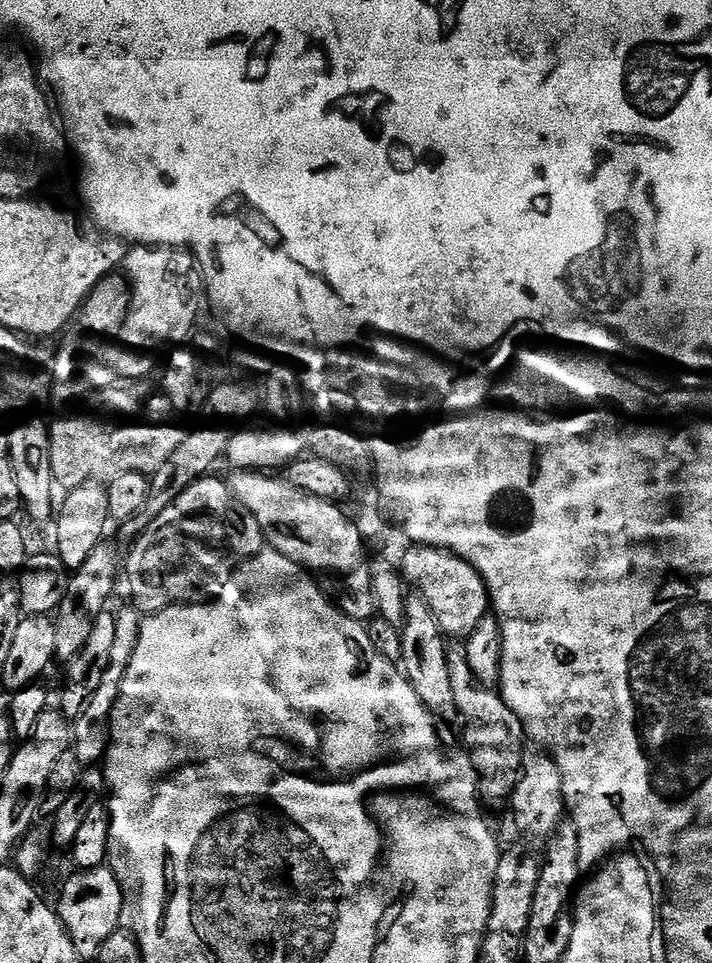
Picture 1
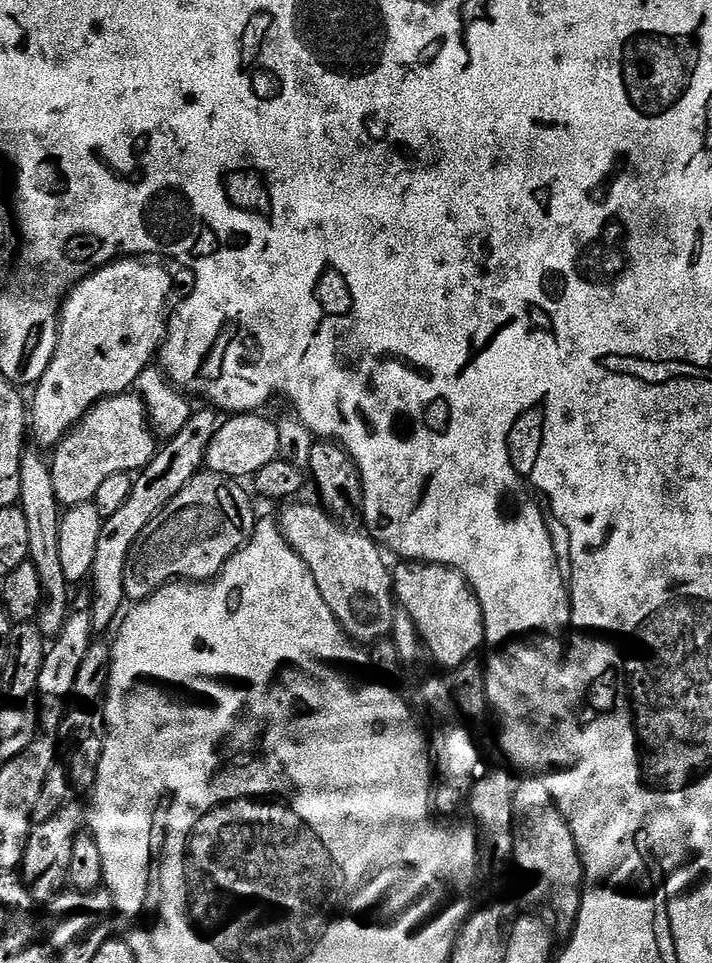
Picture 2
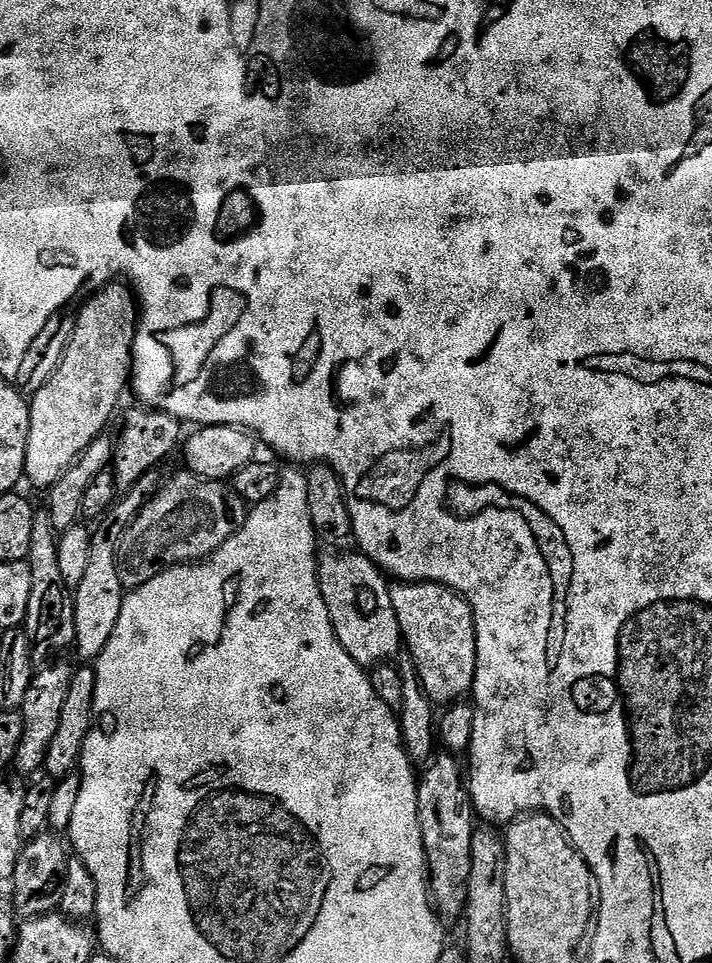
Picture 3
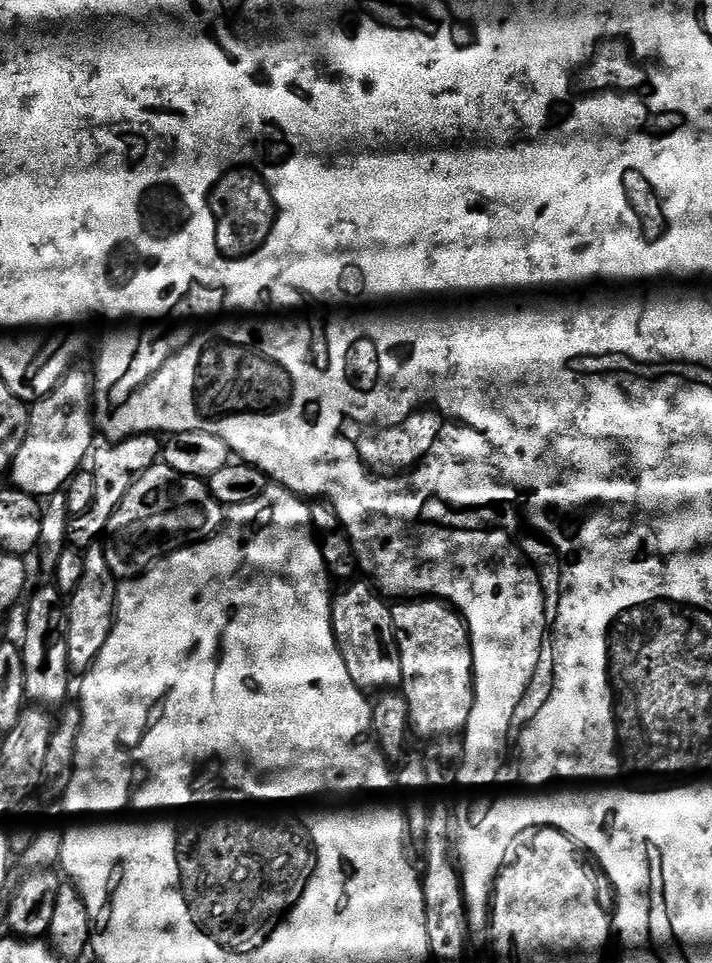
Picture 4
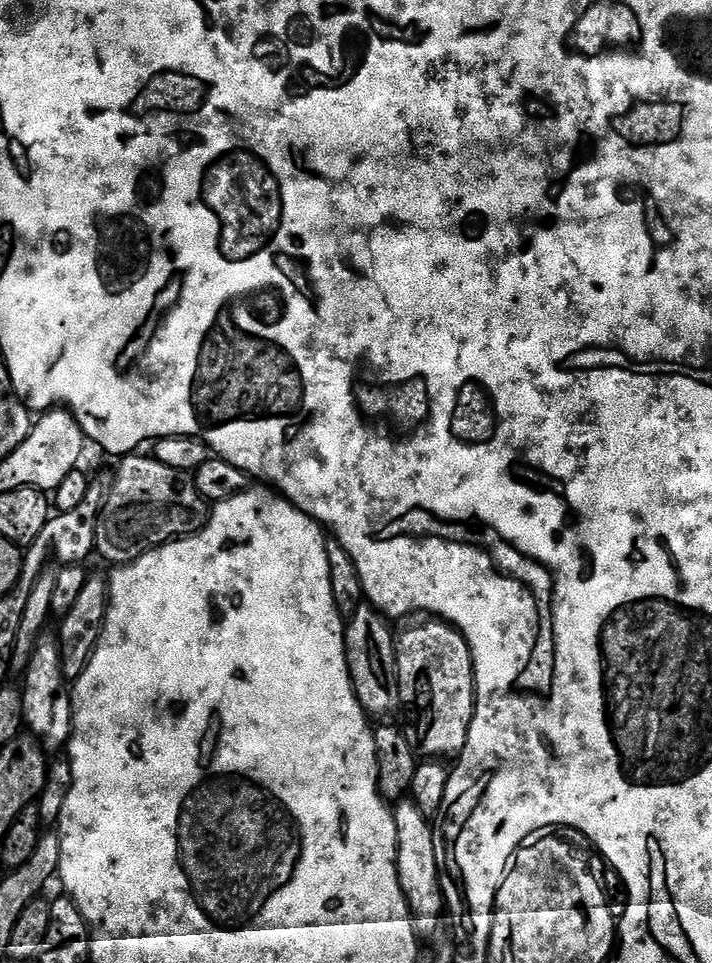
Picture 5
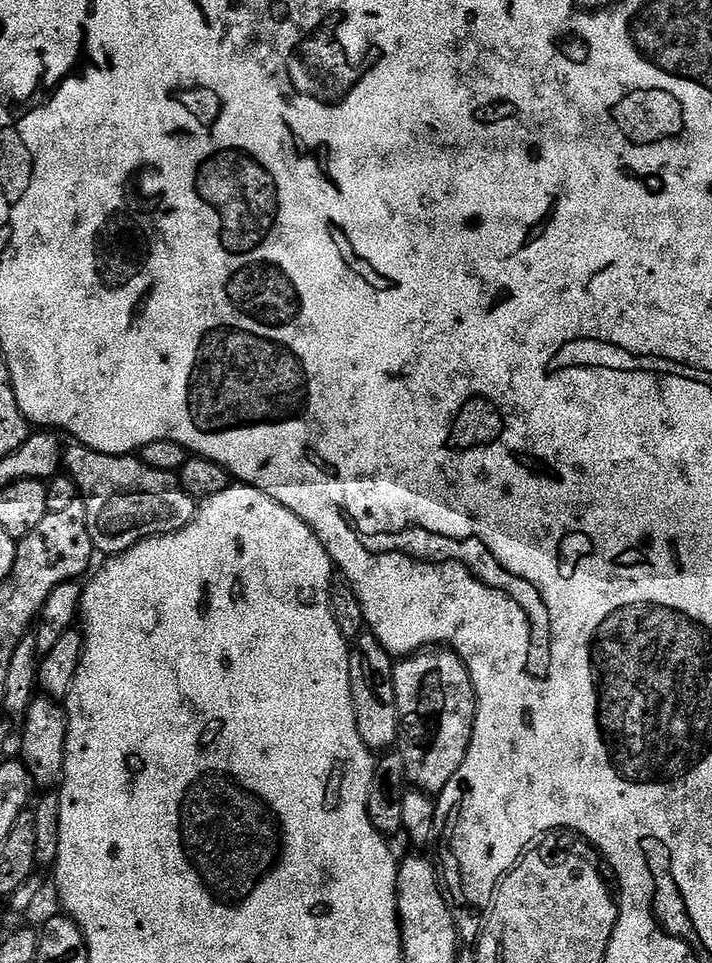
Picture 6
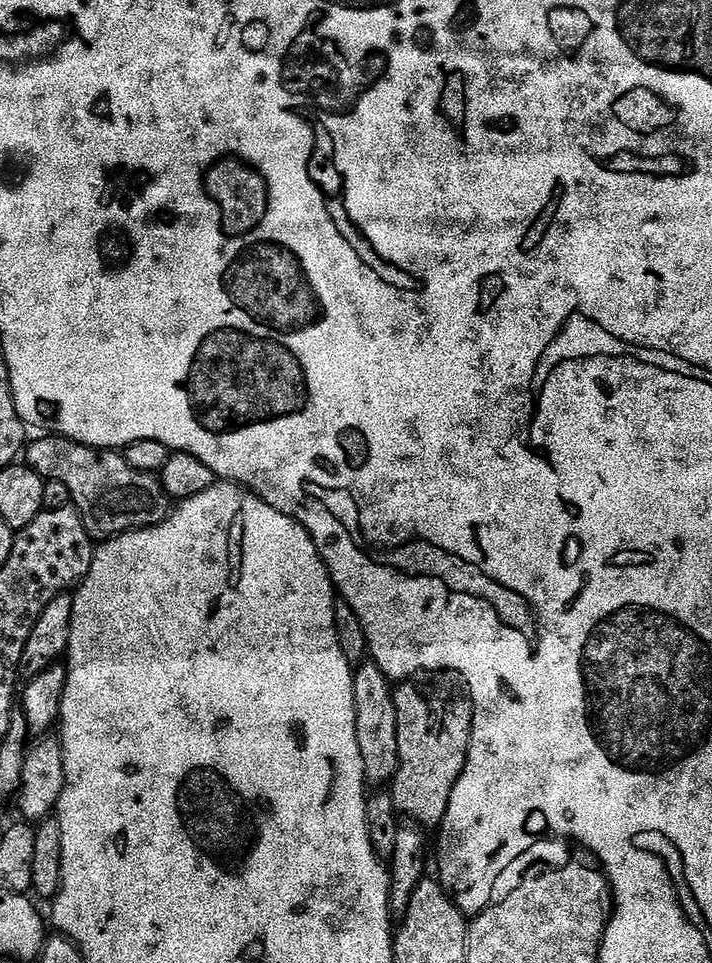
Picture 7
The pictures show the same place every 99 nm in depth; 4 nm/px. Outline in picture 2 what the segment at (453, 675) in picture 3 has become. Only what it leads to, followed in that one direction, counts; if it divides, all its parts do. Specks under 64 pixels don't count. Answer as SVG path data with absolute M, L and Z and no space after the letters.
M400 562L391 569L392 590L394 600L399 607L405 608L418 630L427 655L432 655L436 664L441 664L447 670L459 668L462 662L473 659L479 648L485 647L484 643L484 619L482 618L482 606L478 598L468 585L468 579L458 570L448 568L445 564L421 564L419 562Z

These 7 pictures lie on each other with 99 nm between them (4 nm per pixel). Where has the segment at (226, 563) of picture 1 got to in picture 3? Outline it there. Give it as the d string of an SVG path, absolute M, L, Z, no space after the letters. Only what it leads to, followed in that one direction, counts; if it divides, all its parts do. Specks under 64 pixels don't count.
M187 470L163 481L159 490L142 506L134 522L116 545L118 574L125 589L150 582L161 566L203 560L221 548L244 525L249 509L244 499L227 483L207 480Z

